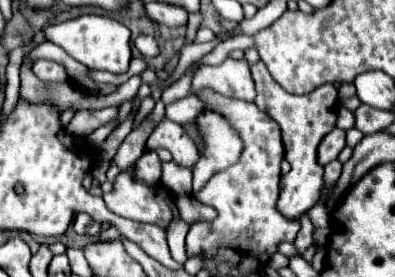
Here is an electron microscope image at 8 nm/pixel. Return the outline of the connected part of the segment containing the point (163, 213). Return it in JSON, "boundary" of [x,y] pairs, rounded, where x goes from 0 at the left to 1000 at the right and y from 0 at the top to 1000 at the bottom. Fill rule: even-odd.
{"boundary":[[[339,596],[304,617],[304,632],[289,653],[284,690],[263,697],[263,726],[268,726],[273,755],[289,762],[294,776],[314,776],[324,791],[359,798],[359,805],[385,805],[385,812],[400,812],[400,819],[420,827],[430,812],[430,798],[435,798],[441,697],[425,675],[415,675],[410,661],[365,661],[365,653],[344,646],[339,617],[344,617]]]}

